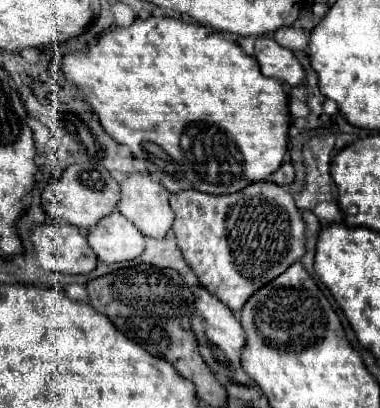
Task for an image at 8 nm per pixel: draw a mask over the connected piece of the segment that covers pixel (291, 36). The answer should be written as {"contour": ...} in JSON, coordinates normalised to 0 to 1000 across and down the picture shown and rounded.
{"contour":[[[739,69],[739,78],[724,78],[724,98],[761,123],[808,123],[813,113],[813,88],[792,69]]]}

